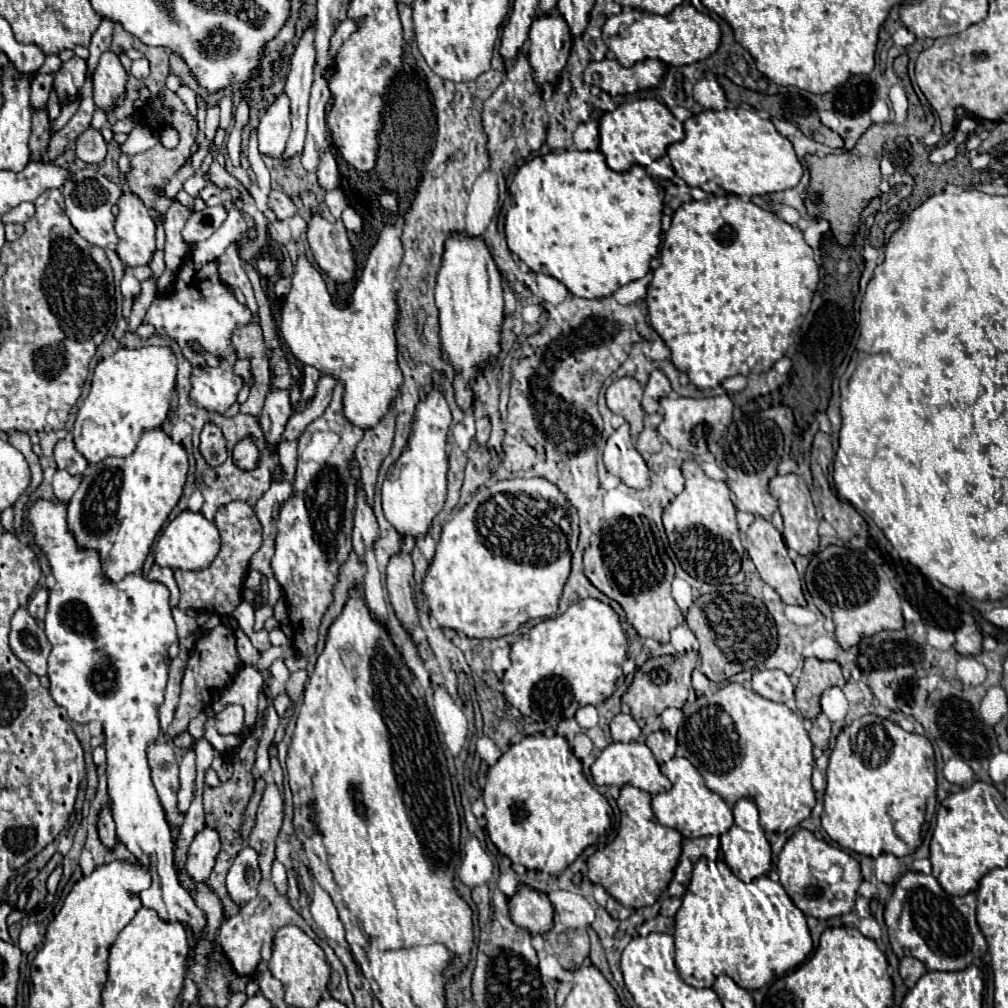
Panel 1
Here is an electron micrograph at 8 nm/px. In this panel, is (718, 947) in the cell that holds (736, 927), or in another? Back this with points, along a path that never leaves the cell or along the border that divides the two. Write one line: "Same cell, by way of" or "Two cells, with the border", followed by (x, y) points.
Same cell, by way of (730, 933), (724, 938), (719, 947)

